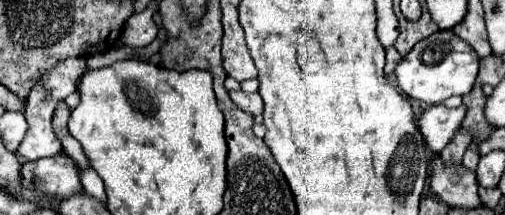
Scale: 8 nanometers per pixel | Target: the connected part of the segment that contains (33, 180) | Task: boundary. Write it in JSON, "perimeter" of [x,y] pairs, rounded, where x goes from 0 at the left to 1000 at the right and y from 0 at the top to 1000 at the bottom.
{"perimeter":[[[131,712],[48,758],[44,842],[59,879],[99,898],[111,916],[139,916],[143,898],[158,898],[162,879],[154,786]]]}

